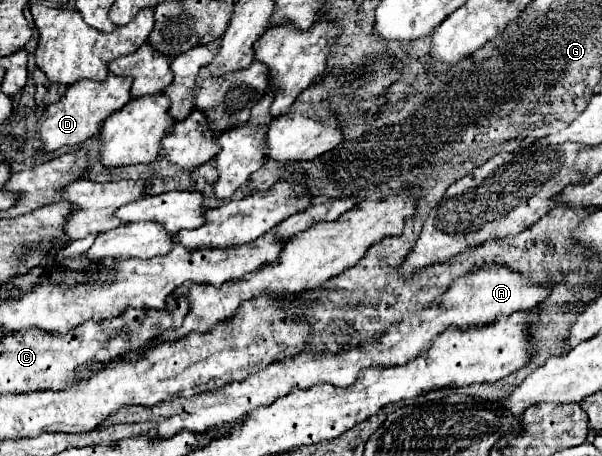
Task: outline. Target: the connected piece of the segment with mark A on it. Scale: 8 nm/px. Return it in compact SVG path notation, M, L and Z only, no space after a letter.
M488 267L488 269L478 269L478 271L490 271L490 275L486 273L486 279L478 279L480 283L468 283L466 277L454 281L448 289L448 293L444 293L440 299L436 299L430 307L426 307L422 313L416 315L408 315L404 317L398 325L392 325L388 333L384 333L380 339L368 339L364 343L360 343L358 347L350 347L348 351L342 351L338 355L312 355L312 353L300 353L294 357L285 358L276 361L246 377L242 381L233 381L216 389L214 391L206 391L200 395L194 395L191 398L178 397L170 401L162 401L154 407L124 407L122 411L110 415L110 419L106 419L106 425L114 425L114 423L138 423L138 421L156 421L158 427L156 431L150 431L150 437L168 437L174 435L176 431L188 429L194 433L202 433L210 427L220 427L224 423L230 423L234 419L244 417L246 413L258 409L258 407L268 407L270 403L274 403L274 399L284 397L292 391L298 389L310 389L314 385L322 385L322 383L330 383L336 387L346 387L350 383L354 383L358 369L368 369L368 367L392 367L392 365L402 365L410 359L414 359L416 355L428 351L432 339L440 333L444 333L450 327L458 327L458 329L466 329L470 325L484 325L494 321L496 317L510 317L516 311L528 311L538 307L552 291L554 283L536 283L526 279L520 273L514 273L508 267Z

